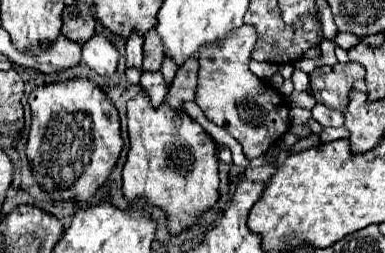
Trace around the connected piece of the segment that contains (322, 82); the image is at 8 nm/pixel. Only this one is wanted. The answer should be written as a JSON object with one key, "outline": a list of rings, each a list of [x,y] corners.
{"outline":[[[336,63],[322,65],[312,71],[310,85],[312,95],[318,103],[324,103],[330,109],[338,109],[346,113],[348,109],[348,93],[352,91],[352,83],[356,79],[364,79],[364,67],[360,63]]]}

